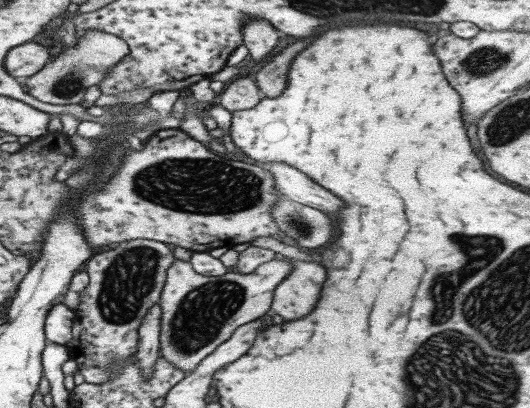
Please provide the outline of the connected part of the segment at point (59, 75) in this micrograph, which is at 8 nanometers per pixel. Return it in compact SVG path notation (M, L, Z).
M88 29L76 40L75 46L65 46L58 56L45 64L37 73L20 80L31 97L43 103L51 103L51 105L79 104L79 101L83 99L85 89L91 85L98 85L110 67L113 67L115 62L128 53L127 44L120 37L115 37L110 33Z

